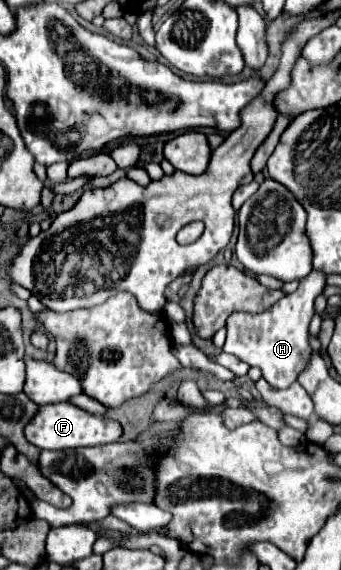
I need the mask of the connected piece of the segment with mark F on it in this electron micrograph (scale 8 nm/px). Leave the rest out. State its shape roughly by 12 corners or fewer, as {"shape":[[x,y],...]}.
{"shape":[[72,403],[40,407],[26,439],[40,449],[116,443],[118,421]]}

